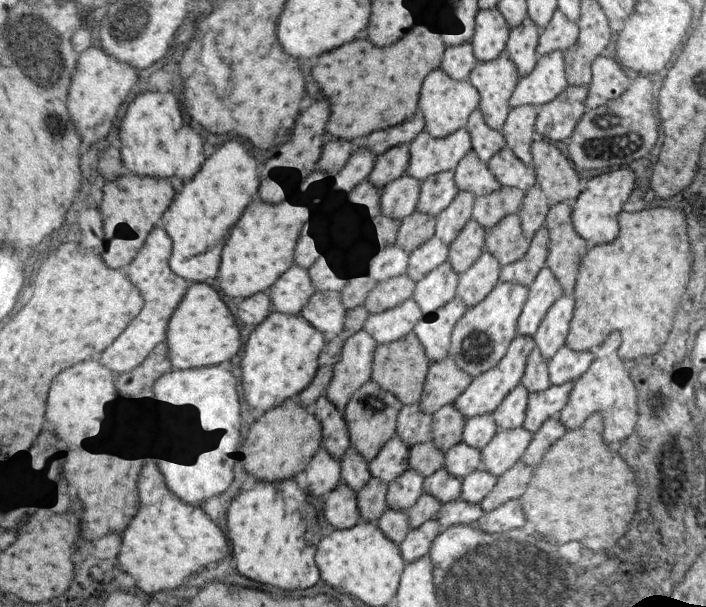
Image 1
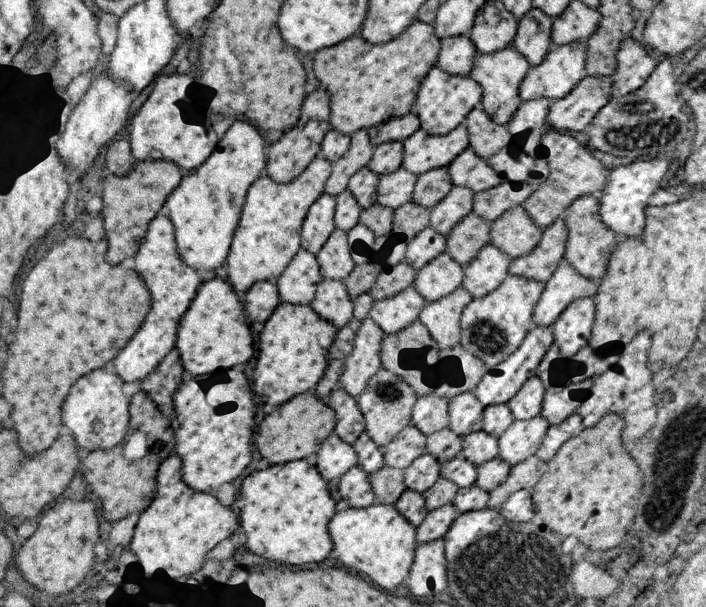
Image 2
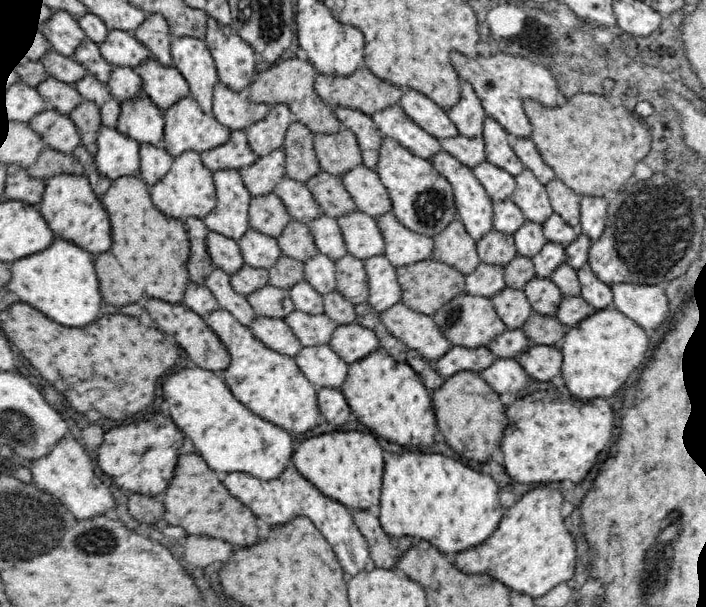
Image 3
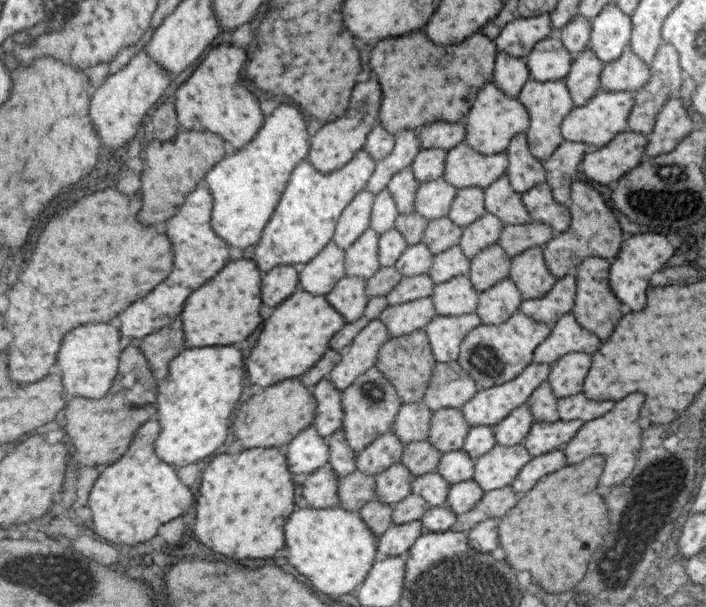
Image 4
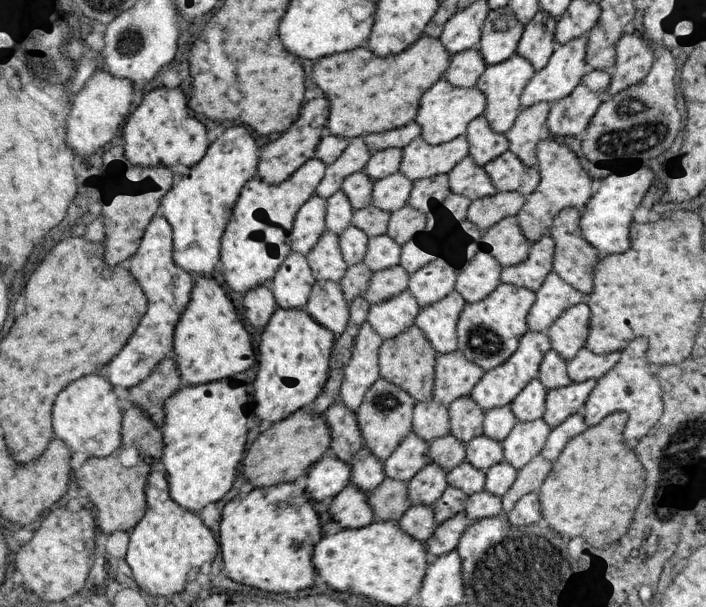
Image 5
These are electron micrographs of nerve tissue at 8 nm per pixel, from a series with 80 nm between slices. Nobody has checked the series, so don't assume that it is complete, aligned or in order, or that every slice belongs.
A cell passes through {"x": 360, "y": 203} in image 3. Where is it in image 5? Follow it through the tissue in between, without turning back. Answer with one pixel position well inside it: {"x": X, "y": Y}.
{"x": 481, "y": 275}

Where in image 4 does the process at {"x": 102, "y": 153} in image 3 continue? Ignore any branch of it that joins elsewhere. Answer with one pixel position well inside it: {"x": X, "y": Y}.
{"x": 517, "y": 39}

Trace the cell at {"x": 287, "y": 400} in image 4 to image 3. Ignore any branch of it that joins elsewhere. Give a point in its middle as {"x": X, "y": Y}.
{"x": 471, "y": 418}

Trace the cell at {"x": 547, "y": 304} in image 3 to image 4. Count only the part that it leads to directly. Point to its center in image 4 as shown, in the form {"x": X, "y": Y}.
{"x": 394, "y": 484}

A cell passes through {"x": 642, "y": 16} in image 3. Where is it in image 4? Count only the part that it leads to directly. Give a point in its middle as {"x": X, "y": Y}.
{"x": 699, "y": 531}

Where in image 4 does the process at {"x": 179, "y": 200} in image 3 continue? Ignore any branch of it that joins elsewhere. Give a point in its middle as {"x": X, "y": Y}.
{"x": 494, "y": 118}

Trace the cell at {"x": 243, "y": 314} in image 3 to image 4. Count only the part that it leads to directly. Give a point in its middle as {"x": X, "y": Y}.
{"x": 406, "y": 145}

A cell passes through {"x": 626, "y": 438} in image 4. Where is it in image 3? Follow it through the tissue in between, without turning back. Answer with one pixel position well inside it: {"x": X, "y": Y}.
{"x": 500, "y": 82}

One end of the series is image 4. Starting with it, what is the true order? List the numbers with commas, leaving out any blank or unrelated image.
4, 2, 5, 1, 3

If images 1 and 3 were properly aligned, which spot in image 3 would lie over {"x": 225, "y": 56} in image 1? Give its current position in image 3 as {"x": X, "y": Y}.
{"x": 82, "y": 367}

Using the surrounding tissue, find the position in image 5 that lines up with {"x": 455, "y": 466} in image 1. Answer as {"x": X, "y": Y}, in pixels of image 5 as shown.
{"x": 471, "y": 464}

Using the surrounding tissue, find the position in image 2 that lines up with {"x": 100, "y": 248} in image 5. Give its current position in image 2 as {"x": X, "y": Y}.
{"x": 92, "y": 249}

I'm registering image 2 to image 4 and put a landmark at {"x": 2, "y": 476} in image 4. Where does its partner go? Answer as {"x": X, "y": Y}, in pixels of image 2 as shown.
{"x": 47, "y": 543}

